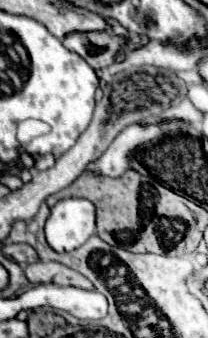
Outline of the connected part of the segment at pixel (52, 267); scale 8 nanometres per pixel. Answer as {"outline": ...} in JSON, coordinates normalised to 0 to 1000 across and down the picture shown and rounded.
{"outline":[[[173,772],[173,778],[144,778],[125,784],[115,796],[125,820],[144,825],[144,837],[183,843],[183,837],[260,837],[260,843],[298,843],[298,849],[394,849],[394,855],[442,855],[442,837],[365,808],[356,796],[327,796],[317,784],[288,784],[288,778],[202,778],[202,772]]]}

